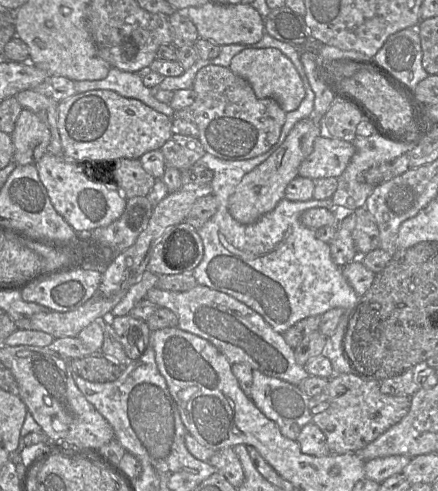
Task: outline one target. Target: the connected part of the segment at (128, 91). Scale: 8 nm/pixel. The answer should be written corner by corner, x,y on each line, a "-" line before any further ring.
111,67
108,75
102,80
75,81
77,93
84,93
91,90
111,90
123,97
140,100
152,109
173,118
174,110
170,104
157,100
151,88
146,87
140,73
122,71

